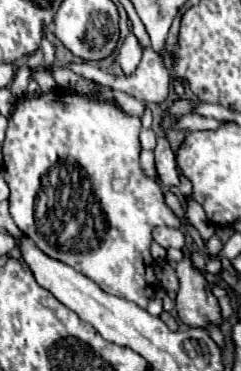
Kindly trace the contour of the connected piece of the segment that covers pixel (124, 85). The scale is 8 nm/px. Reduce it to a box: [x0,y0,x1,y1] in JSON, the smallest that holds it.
[105,46,171,104]

